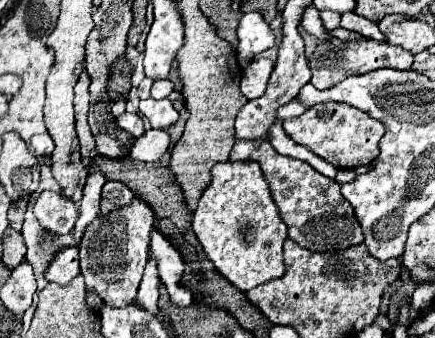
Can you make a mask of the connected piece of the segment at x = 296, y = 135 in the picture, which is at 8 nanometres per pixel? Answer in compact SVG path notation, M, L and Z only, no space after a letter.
M342 102L316 104L308 108L302 116L284 120L284 130L296 144L306 146L316 156L324 158L336 168L358 168L370 164L372 158L380 152L378 142L386 132L384 124L370 118L366 112Z

